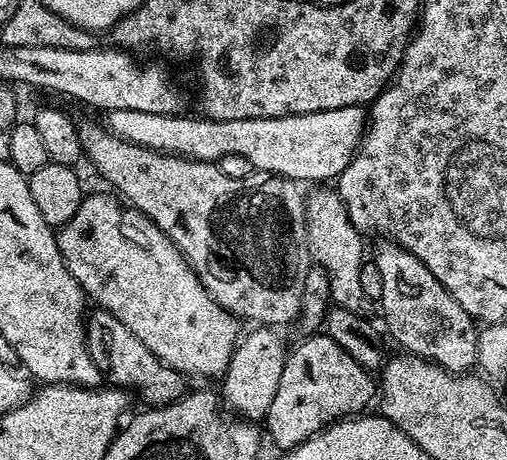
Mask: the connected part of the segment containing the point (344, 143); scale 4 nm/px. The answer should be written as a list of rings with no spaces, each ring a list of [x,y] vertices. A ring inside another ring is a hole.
[[[362,106],[339,107],[331,111],[304,113],[267,119],[229,119],[212,121],[206,116],[181,117],[176,113],[152,113],[130,109],[104,110],[104,128],[124,141],[160,153],[173,153],[193,161],[219,163],[223,155],[243,155],[254,170],[288,177],[291,181],[329,183],[342,173],[361,146],[367,113]]]

